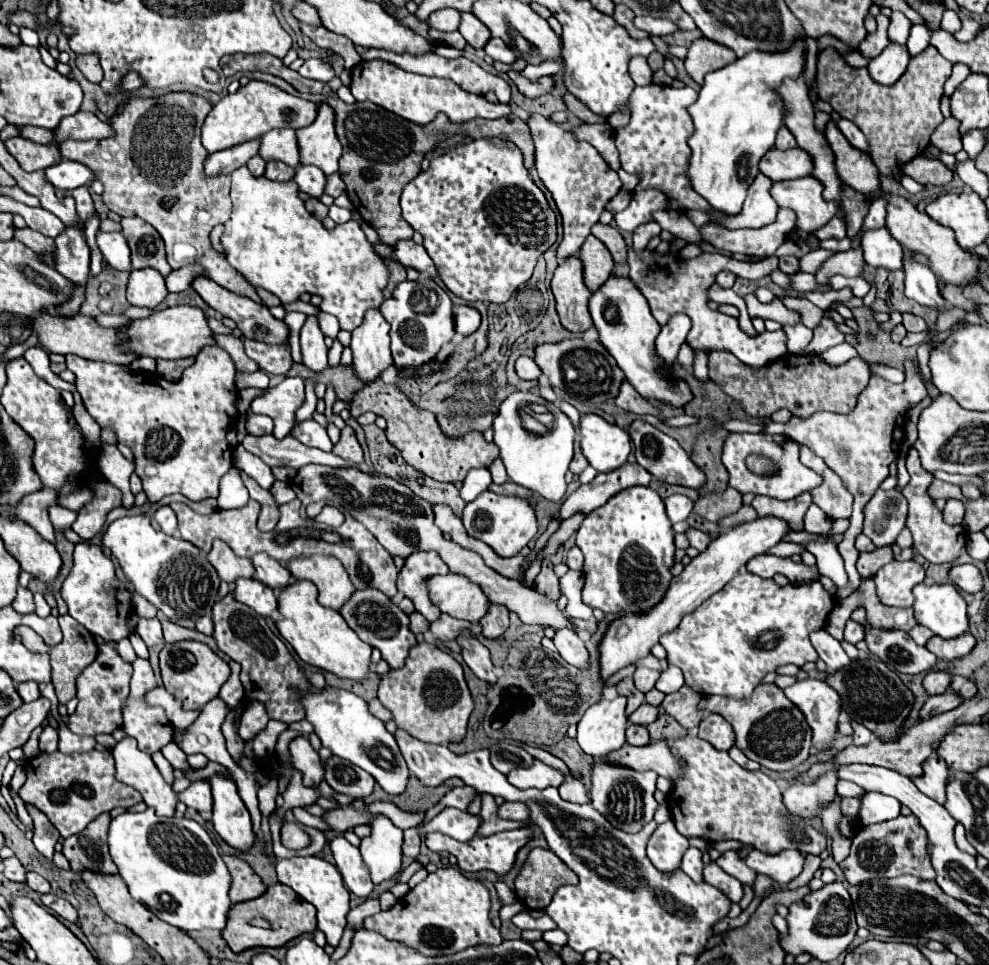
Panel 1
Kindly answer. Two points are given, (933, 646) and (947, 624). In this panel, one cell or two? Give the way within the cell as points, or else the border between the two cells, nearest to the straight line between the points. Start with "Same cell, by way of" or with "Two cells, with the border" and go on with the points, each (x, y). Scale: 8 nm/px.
Two cells, with the border (934, 635), (943, 637), (943, 639), (954, 639), (955, 637), (959, 637), (959, 635), (964, 635), (965, 633), (969, 632)

